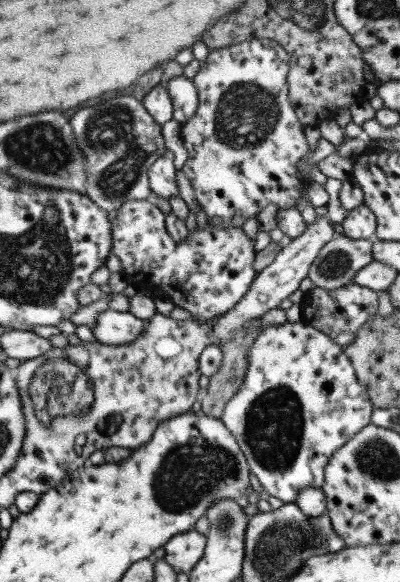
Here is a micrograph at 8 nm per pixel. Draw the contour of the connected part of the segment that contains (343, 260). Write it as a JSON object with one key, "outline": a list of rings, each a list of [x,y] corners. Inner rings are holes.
{"outline":[[[341,235],[324,243],[307,276],[316,287],[333,290],[351,283],[354,273],[371,261],[372,239],[348,239]]]}

